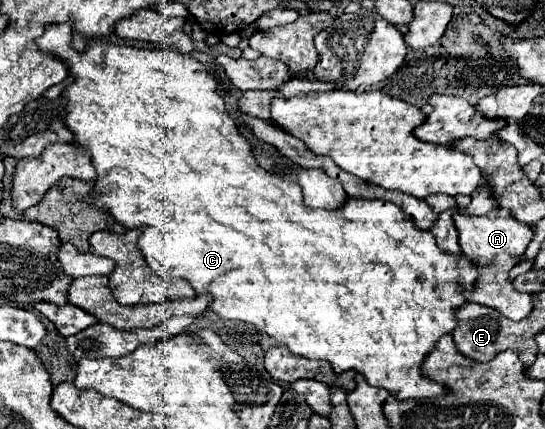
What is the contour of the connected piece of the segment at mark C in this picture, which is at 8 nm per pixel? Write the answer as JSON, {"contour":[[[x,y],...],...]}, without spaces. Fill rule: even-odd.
{"contour":[[[71,22],[65,24],[49,24],[45,28],[45,34],[37,38],[37,46],[43,52],[51,52],[57,58],[63,58],[69,66],[69,72],[75,76],[75,82],[65,88],[63,96],[69,100],[67,104],[67,116],[65,124],[75,132],[75,142],[79,146],[85,146],[91,152],[93,166],[97,170],[95,180],[95,198],[91,200],[95,206],[105,208],[109,214],[115,216],[119,224],[125,228],[141,228],[147,226],[140,236],[137,244],[147,264],[161,276],[177,276],[185,278],[197,294],[209,292],[213,296],[213,302],[209,308],[219,314],[221,318],[231,320],[243,320],[253,324],[257,330],[273,336],[277,342],[285,344],[293,354],[311,358],[311,360],[327,360],[333,366],[335,374],[343,374],[347,370],[357,370],[365,376],[365,380],[371,386],[385,388],[391,392],[399,402],[403,400],[419,400],[419,398],[439,398],[447,392],[443,384],[437,384],[423,376],[421,364],[423,360],[435,350],[435,344],[441,336],[451,334],[457,326],[455,312],[467,304],[463,290],[471,290],[475,286],[475,280],[479,278],[477,266],[463,254],[451,254],[437,246],[435,236],[429,230],[415,228],[407,216],[403,216],[403,210],[397,208],[393,202],[385,200],[369,200],[369,198],[357,198],[347,196],[345,204],[335,210],[313,210],[303,204],[303,192],[295,182],[281,180],[275,174],[269,174],[263,170],[253,154],[249,142],[241,136],[237,124],[225,110],[223,98],[217,94],[217,82],[207,72],[207,68],[193,60],[189,54],[175,54],[167,50],[139,50],[129,46],[115,46],[101,40],[89,40],[85,52],[77,52],[71,48]]]}

